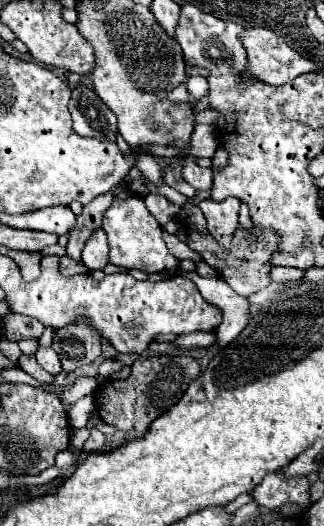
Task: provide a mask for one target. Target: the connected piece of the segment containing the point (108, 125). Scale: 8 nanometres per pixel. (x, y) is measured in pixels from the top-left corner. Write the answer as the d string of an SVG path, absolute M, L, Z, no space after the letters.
M79 85L71 93L69 111L73 117L73 129L81 137L95 139L117 139L117 119L107 105L95 95L89 85Z

